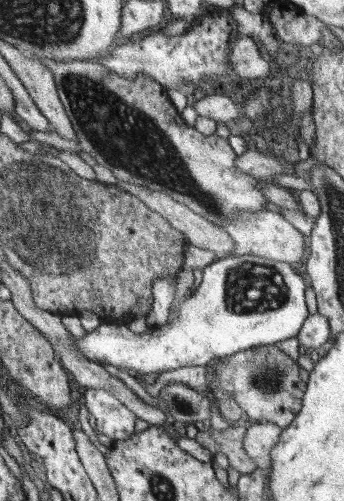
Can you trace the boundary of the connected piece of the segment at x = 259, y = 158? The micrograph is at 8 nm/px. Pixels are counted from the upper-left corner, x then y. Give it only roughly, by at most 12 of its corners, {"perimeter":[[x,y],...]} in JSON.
{"perimeter":[[251,148],[235,159],[248,175],[271,181],[290,166]]}

